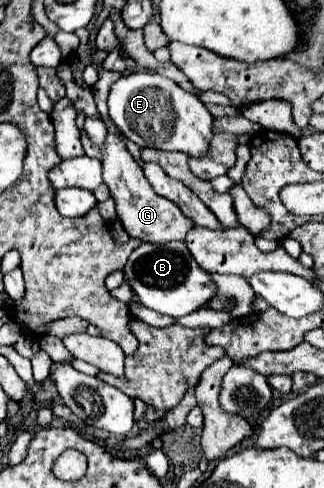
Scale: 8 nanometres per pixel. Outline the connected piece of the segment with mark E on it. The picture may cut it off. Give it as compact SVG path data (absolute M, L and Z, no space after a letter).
M133 72L113 82L109 94L109 116L115 126L141 148L183 152L187 156L201 158L207 154L209 142L213 138L213 116L205 104L195 94L185 92L173 80L155 72Z

